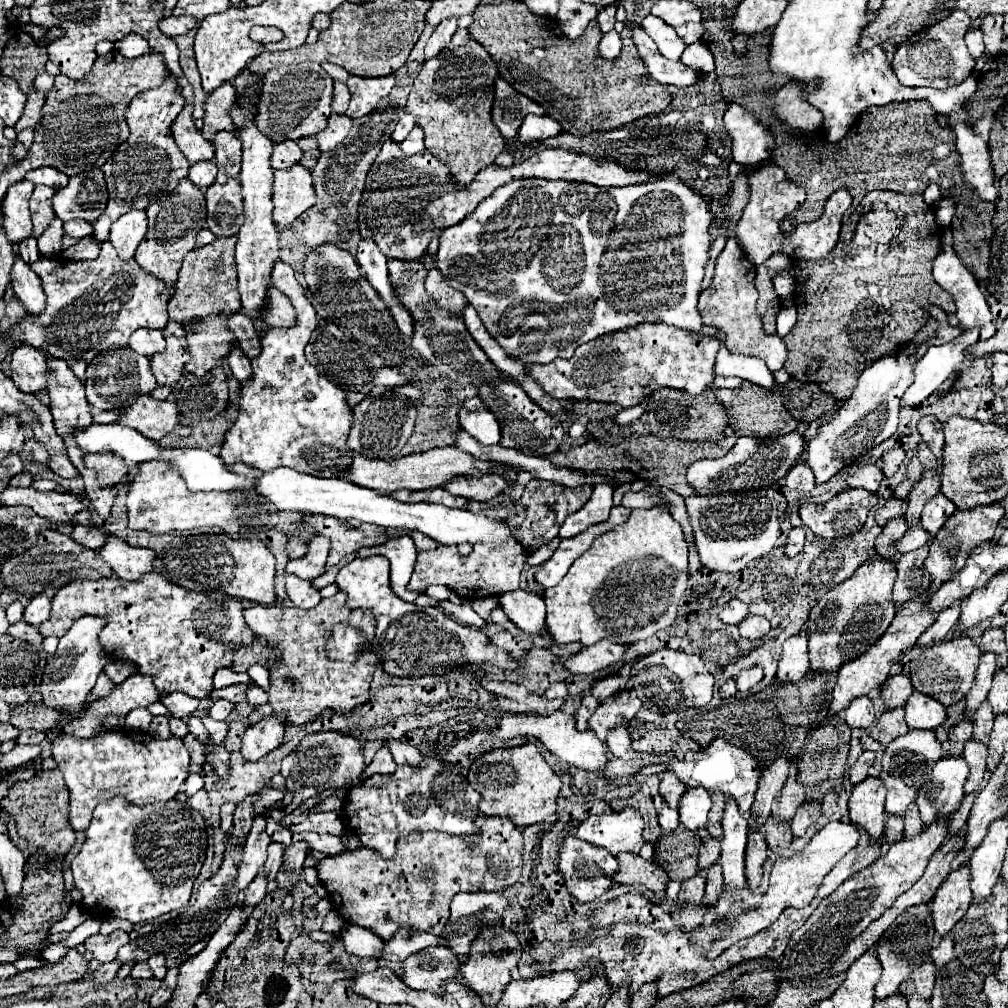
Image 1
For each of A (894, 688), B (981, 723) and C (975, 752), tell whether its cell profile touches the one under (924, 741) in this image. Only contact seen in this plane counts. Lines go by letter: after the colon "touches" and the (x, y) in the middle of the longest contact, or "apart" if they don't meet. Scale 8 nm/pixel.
A: apart
B: apart
C: apart

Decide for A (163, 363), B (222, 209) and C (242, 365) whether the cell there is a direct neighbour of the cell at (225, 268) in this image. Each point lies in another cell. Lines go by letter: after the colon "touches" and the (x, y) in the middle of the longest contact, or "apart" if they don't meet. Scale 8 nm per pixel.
A: touches (188, 353)
B: touches (225, 236)
C: touches (229, 349)

